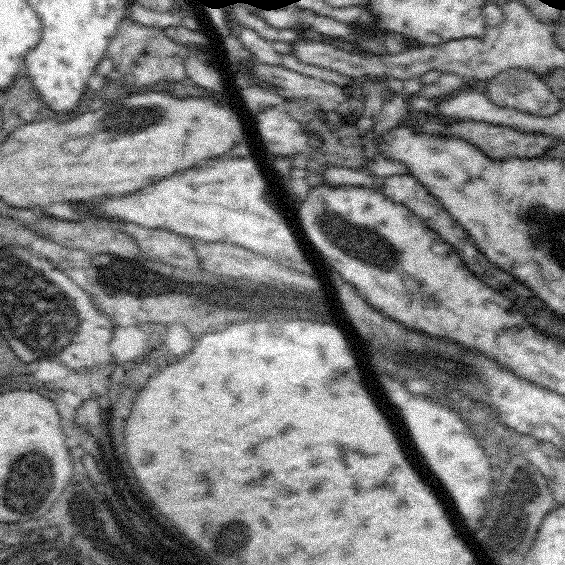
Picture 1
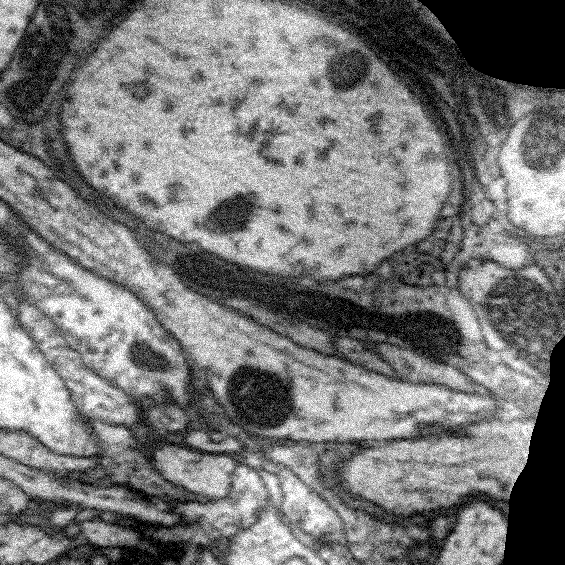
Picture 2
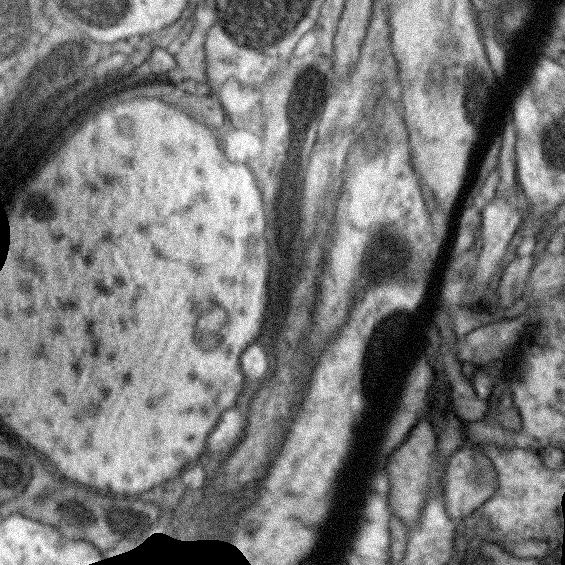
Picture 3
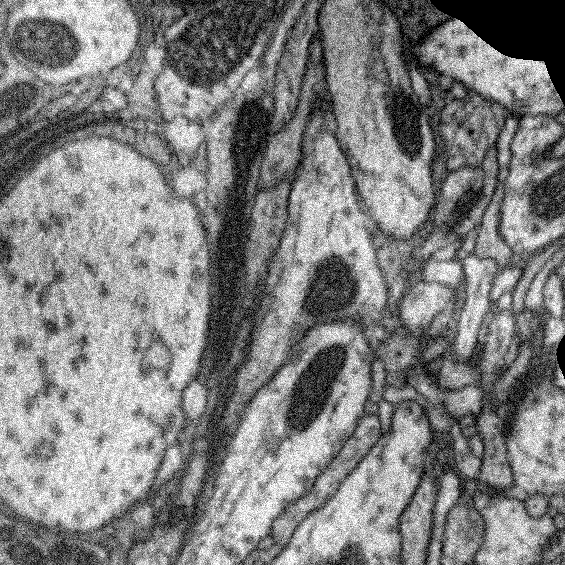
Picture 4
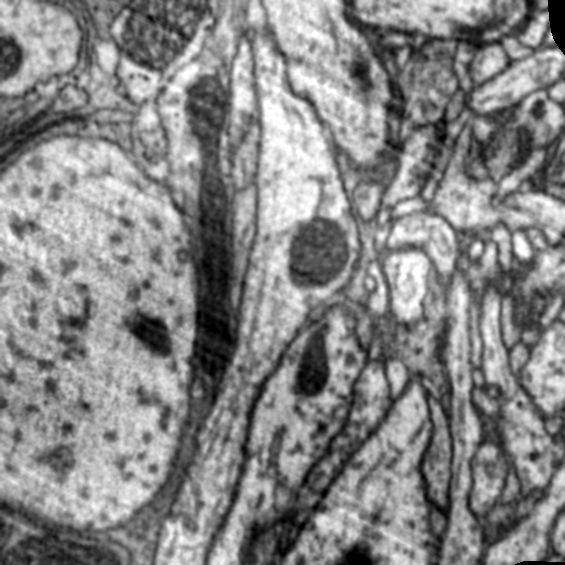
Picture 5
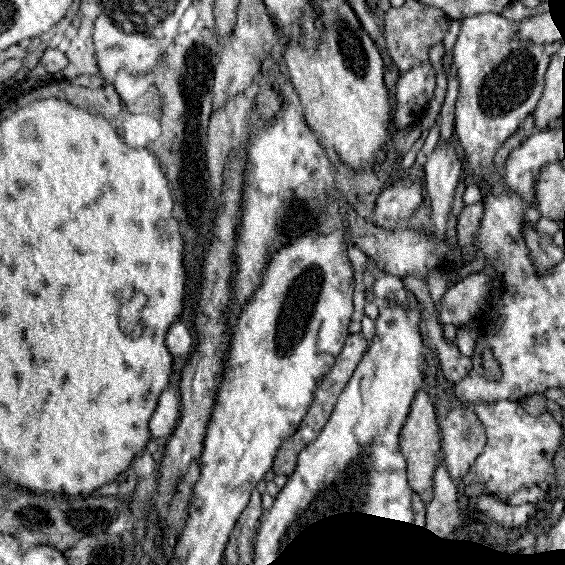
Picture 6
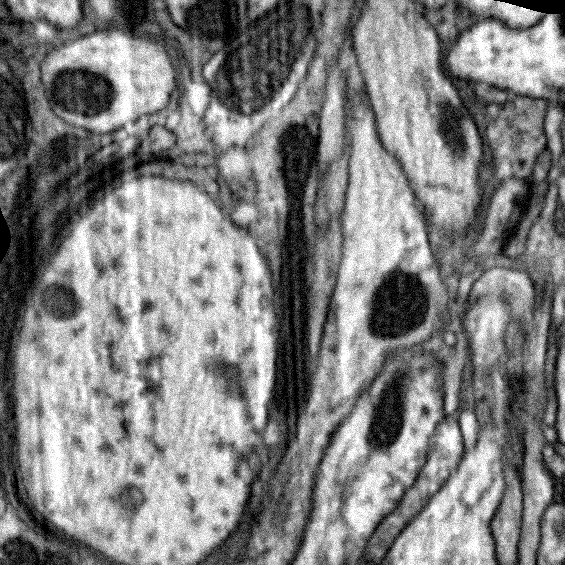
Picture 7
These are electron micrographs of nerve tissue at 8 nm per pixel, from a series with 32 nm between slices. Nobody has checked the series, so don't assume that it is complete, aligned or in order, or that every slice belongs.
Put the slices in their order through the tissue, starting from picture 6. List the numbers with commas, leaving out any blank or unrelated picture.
6, 3, 4, 1, 7, 5, 2

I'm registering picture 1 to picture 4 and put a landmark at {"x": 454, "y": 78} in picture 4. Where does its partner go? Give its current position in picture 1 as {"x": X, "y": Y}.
{"x": 92, "y": 67}

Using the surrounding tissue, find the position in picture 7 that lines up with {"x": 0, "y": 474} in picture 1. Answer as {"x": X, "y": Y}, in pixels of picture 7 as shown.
{"x": 89, "y": 63}

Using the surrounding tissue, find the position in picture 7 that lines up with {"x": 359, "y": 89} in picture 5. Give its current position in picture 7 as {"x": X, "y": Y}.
{"x": 448, "y": 143}

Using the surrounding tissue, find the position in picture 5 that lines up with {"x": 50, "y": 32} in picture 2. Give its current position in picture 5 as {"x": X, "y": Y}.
{"x": 32, "y": 561}

